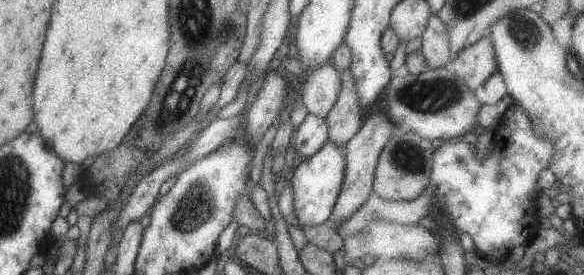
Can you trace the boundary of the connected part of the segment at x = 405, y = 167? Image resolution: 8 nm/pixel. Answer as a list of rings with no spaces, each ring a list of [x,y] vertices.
[[[403,132],[390,138],[381,151],[375,170],[372,191],[380,198],[392,201],[412,201],[422,194],[432,174],[432,158],[436,146],[429,139],[414,132]]]

